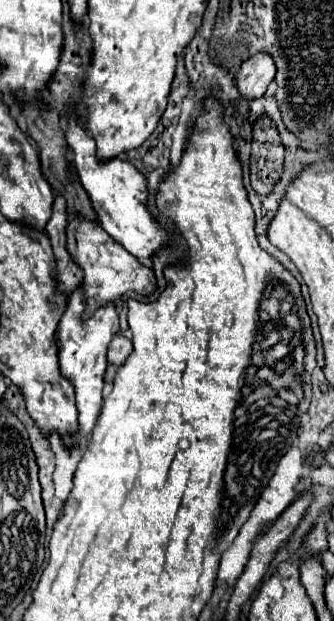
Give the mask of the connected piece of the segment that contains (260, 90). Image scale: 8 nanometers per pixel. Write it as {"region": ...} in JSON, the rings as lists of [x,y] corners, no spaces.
{"region":[[[260,51],[242,63],[240,71],[236,73],[236,85],[240,87],[244,99],[256,99],[266,93],[266,87],[274,79],[274,75],[274,59],[268,53]]]}

